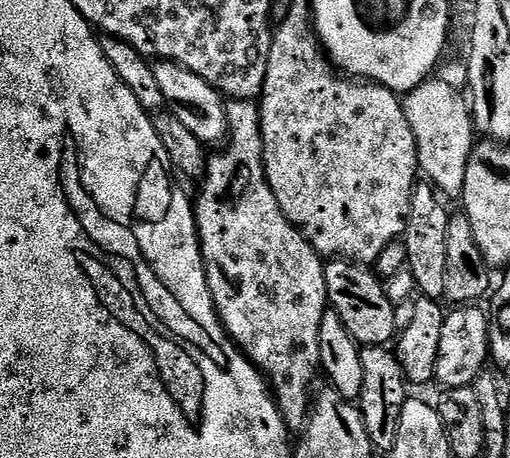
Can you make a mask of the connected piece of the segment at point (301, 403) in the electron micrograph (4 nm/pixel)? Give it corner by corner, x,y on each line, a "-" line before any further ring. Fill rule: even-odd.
232,100
227,103
228,128
230,131
230,143
232,147
207,159
206,169
199,183
201,194
194,198
194,213
196,215
196,235
200,237
200,256
204,261
206,280
210,288
212,302
216,306
216,314
224,326
228,337
240,347
240,353
264,375
276,400
276,407
284,418
284,425
289,431
303,431
304,424
310,413
310,391
313,389
312,381
318,378
320,364
320,325
324,311
329,309
328,293
326,292
326,276
324,268
325,259
317,254
313,246
300,234
300,229
292,225
292,221
278,208
278,200
274,200
274,192
268,187
268,181
264,175
264,145
262,144
262,128
260,127
260,108
252,100

